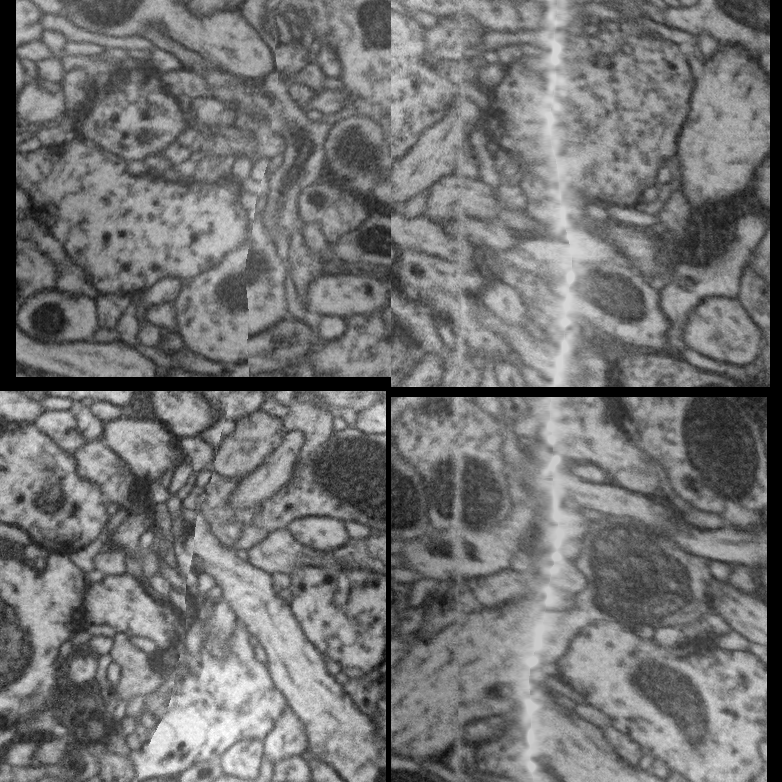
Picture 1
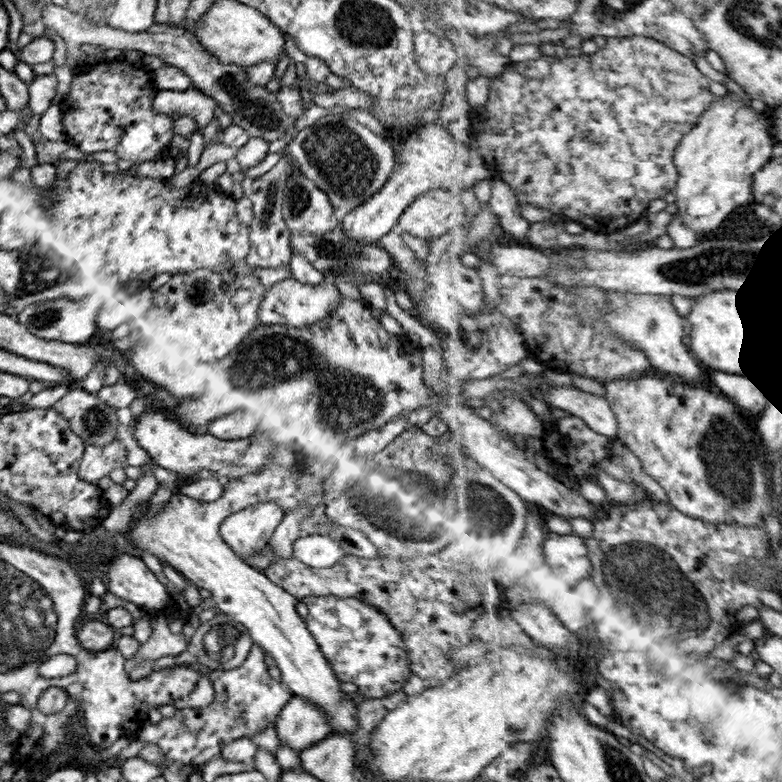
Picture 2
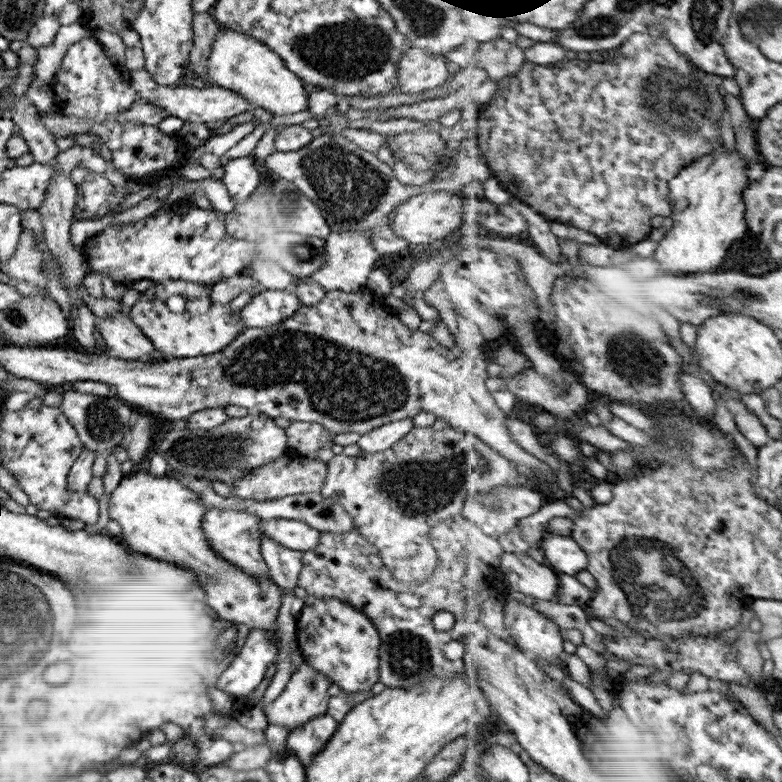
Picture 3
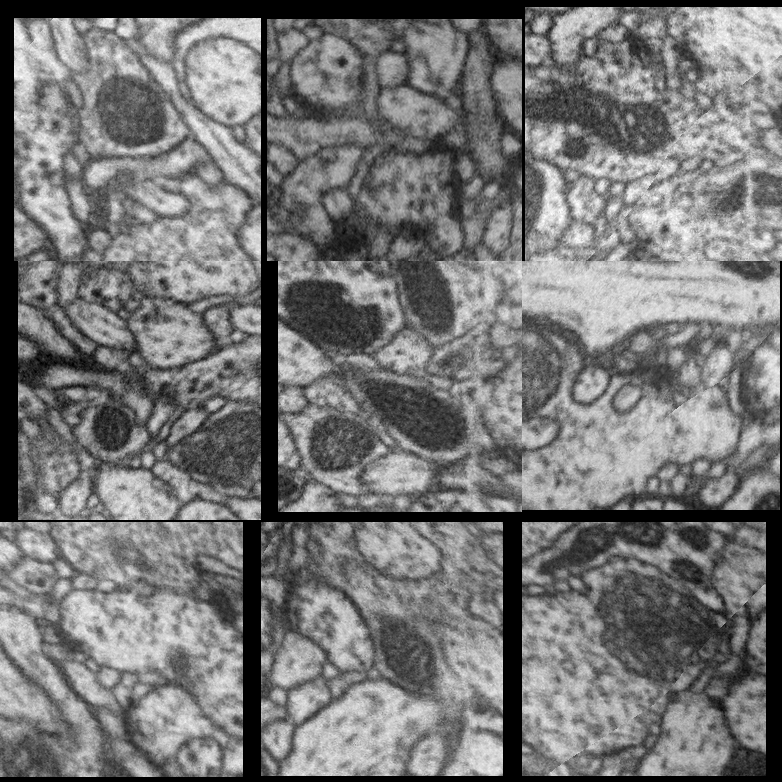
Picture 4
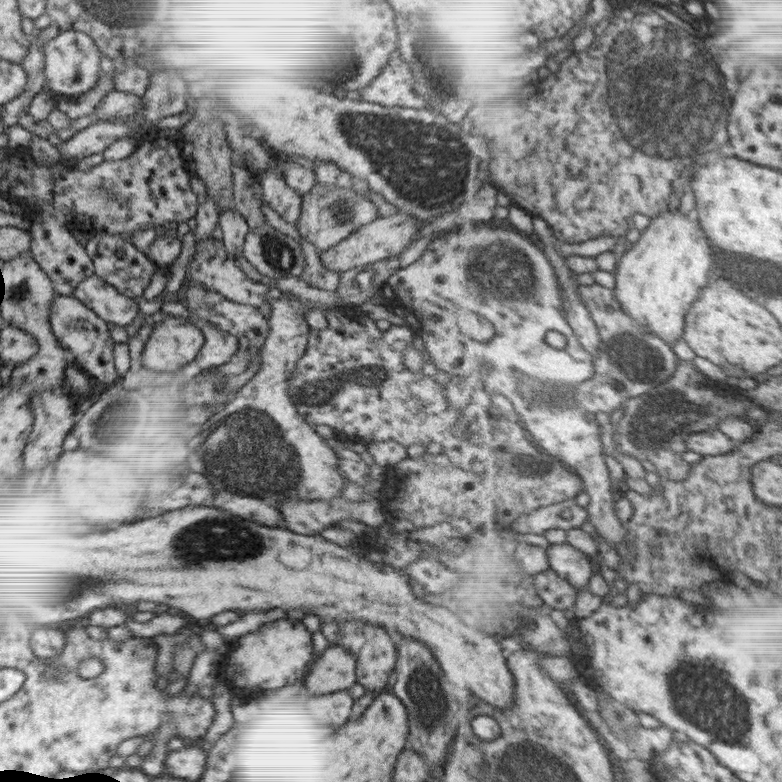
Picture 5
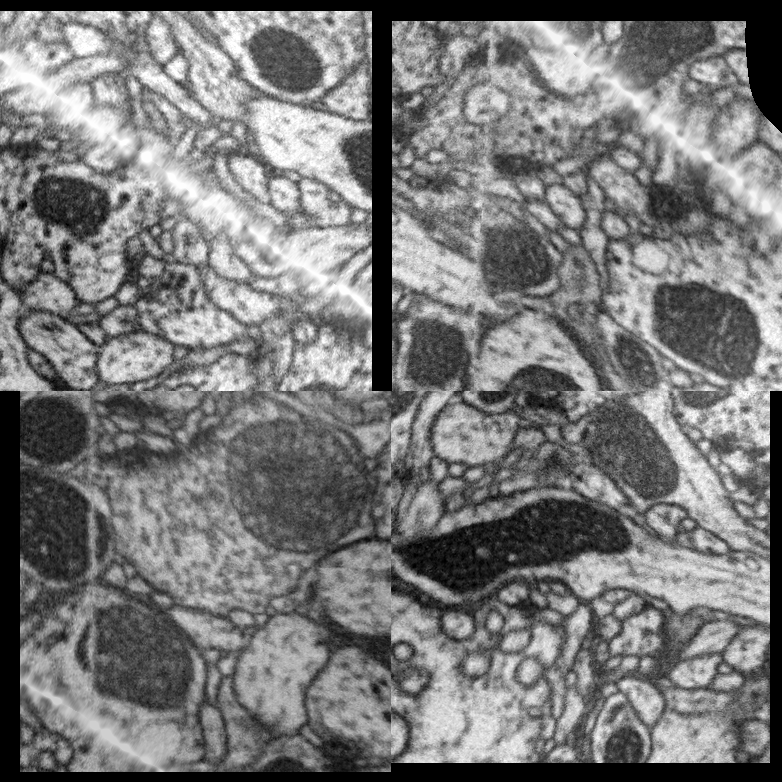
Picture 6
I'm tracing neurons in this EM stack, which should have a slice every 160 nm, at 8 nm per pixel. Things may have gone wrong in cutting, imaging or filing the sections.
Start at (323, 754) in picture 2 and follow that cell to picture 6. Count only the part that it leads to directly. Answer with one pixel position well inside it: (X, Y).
(697, 673)

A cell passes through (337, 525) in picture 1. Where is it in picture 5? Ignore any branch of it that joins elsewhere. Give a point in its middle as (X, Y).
(255, 508)

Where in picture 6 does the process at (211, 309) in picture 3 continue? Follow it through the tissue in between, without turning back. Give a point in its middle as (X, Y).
(135, 357)

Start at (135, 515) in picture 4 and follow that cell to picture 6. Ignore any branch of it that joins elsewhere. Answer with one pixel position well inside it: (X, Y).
(462, 435)

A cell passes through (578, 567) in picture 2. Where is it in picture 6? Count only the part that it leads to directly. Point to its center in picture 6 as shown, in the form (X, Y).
(569, 206)

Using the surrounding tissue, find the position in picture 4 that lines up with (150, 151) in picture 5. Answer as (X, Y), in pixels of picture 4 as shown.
(412, 166)

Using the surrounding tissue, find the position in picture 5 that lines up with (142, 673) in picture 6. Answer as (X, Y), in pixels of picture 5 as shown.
(514, 291)

